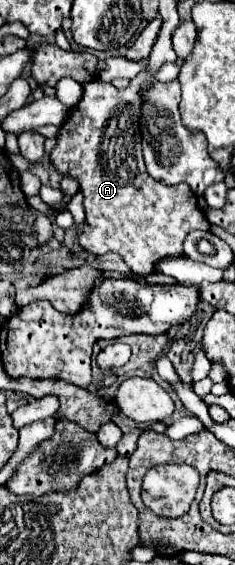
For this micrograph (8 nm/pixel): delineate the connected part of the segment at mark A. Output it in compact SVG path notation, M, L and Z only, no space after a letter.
M142 73L130 81L126 89L116 89L106 81L90 81L84 85L84 95L80 103L70 111L68 121L60 127L58 145L50 153L50 163L62 175L70 175L78 181L80 193L84 195L84 225L78 231L78 243L82 249L94 255L104 253L118 253L128 263L128 267L136 275L150 275L156 263L164 257L180 257L182 243L186 235L194 229L208 231L210 223L204 217L202 209L198 207L198 199L192 199L192 191L186 183L178 185L164 185L152 179L146 173L144 159L142 159L142 139L138 131L140 119L140 95L138 89L144 83L152 83L154 77L150 73Z

